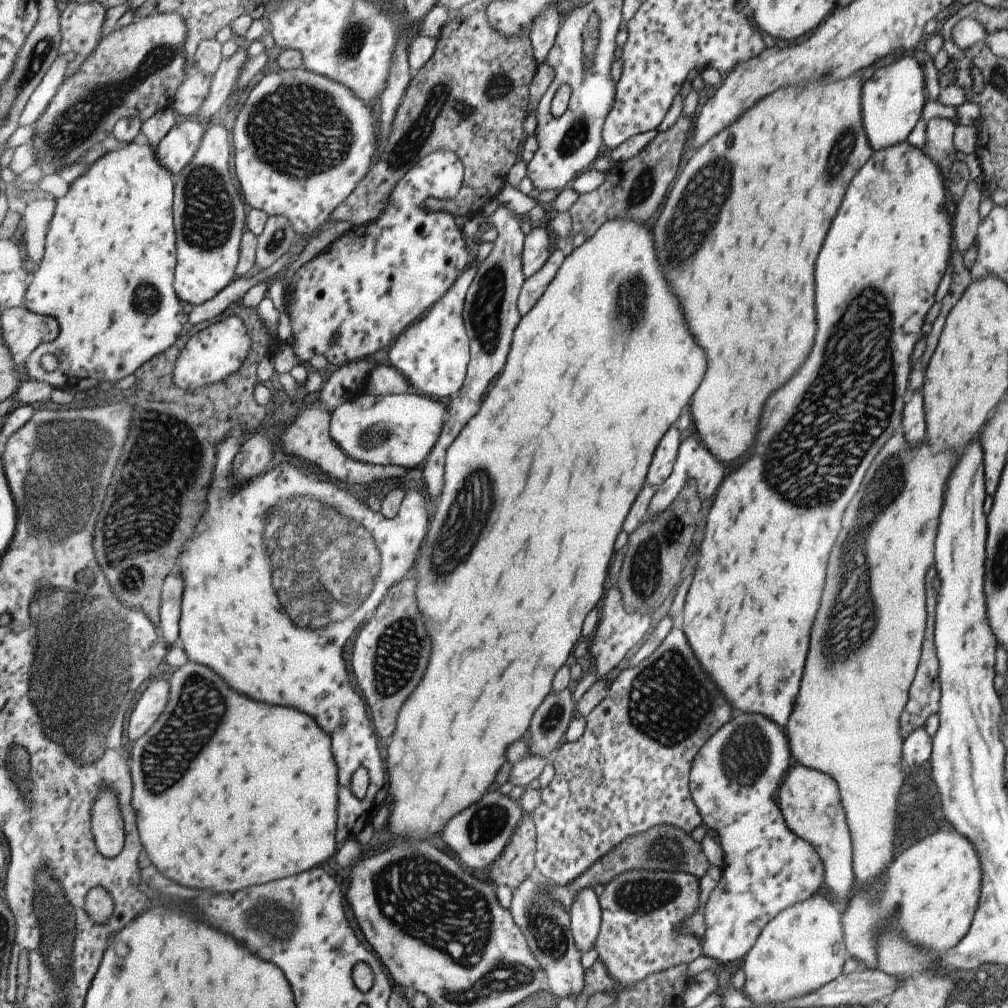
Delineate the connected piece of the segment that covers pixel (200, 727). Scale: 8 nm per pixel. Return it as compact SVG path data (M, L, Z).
M188 661L170 676L170 700L166 710L154 722L150 732L136 740L134 760L132 760L132 782L134 794L131 806L134 810L140 842L145 848L150 862L166 878L180 882L188 888L216 888L218 892L236 892L246 886L264 884L270 880L286 878L290 874L300 874L310 870L314 864L324 862L336 852L336 820L338 820L338 766L333 754L331 737L316 724L312 716L286 706L270 706L246 698L234 692L214 670L198 666Z

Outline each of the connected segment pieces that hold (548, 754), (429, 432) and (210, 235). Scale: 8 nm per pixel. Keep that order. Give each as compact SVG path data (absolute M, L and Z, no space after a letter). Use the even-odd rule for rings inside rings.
M572 690L550 694L536 710L530 724L530 746L532 755L551 760L561 746L562 736L567 732L575 712Z
M363 394L349 399L331 412L331 438L350 459L372 465L397 465L412 469L426 460L446 421L446 402L418 394L375 396Z
M224 125L210 126L209 129L205 130L200 147L196 154L194 154L192 161L188 162L188 165L174 178L174 226L176 226L176 260L178 260L178 264L176 264L175 268L173 288L177 298L181 302L192 304L192 307L202 305L204 302L214 299L226 286L229 286L234 281L234 276L236 275L235 269L239 262L241 239L246 231L244 222L246 222L248 208L244 206L244 202L242 202L242 198L240 198L240 194L236 190L236 180L232 178L232 172L230 172L230 156L232 156L232 146L230 146L230 136L228 136Z

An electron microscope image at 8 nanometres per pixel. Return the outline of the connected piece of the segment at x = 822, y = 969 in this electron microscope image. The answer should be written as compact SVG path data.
M819 894L782 910L764 926L750 952L743 957L746 975L743 992L755 1005L762 1006L809 994L833 982L849 956L841 914L835 902Z

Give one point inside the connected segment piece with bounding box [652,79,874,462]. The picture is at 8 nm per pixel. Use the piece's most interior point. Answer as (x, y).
(746, 273)

